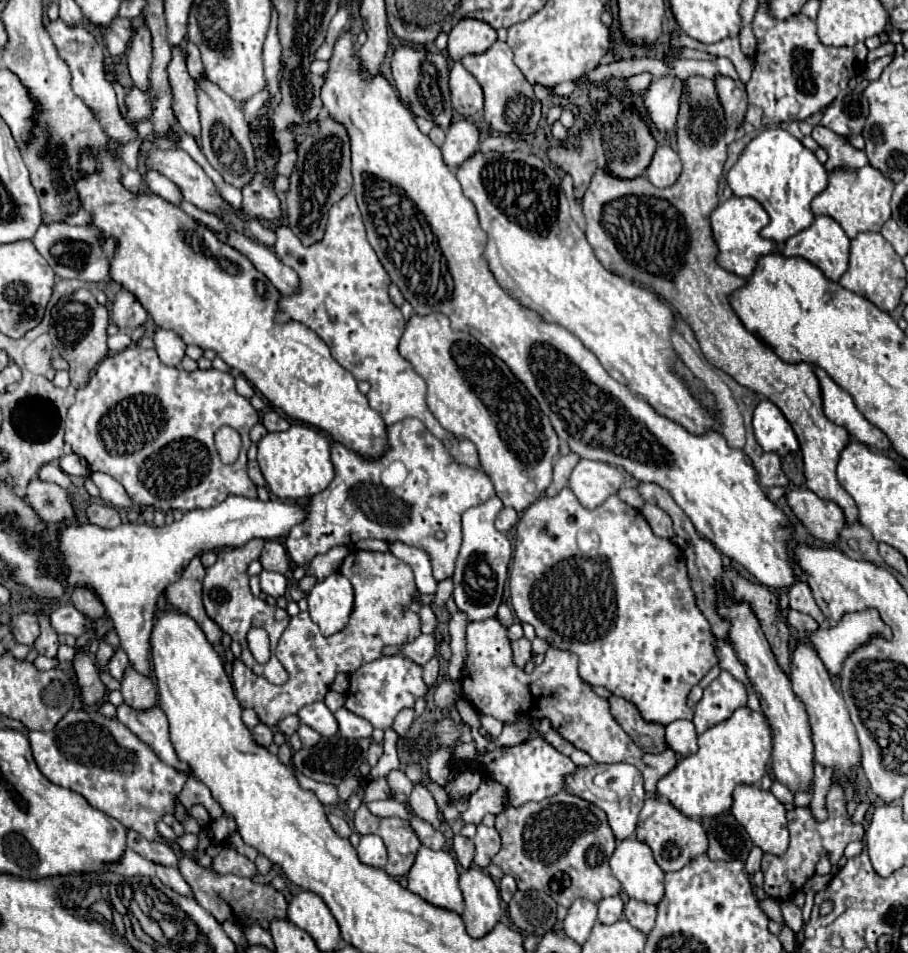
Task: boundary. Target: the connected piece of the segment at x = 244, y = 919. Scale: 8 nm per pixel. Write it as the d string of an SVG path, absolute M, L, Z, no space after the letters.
M181 857L179 871L181 871L183 879L191 885L191 889L195 893L195 901L207 913L211 913L219 923L231 921L231 923L235 923L241 929L245 925L259 925L263 929L269 929L271 921L275 921L275 919L287 919L287 905L289 903L285 901L285 897L281 895L281 891L277 891L271 885L257 885L251 879L233 875L233 873L227 873L227 875L215 873L211 869L201 867L191 857Z

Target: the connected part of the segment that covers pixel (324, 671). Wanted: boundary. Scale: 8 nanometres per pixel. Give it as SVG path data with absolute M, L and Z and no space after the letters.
M351 551L345 557L339 573L351 581L355 591L355 609L351 613L351 621L333 637L323 637L307 611L301 611L297 617L293 617L275 651L277 659L289 673L287 683L273 685L265 677L257 677L239 659L233 665L233 689L241 707L253 709L259 721L267 727L275 727L277 721L297 713L309 703L323 701L337 673L353 673L363 663L379 659L383 645L401 645L421 633L417 613L407 609L411 605L411 597L417 593L413 571L407 567L407 563L395 559L391 553Z

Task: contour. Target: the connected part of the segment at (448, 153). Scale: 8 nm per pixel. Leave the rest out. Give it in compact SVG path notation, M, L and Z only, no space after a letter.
M455 121L447 129L447 139L441 147L443 161L449 169L457 171L479 149L479 131L469 121Z

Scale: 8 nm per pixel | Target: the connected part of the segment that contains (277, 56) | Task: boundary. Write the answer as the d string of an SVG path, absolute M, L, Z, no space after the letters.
M273 9L271 15L271 29L267 33L267 41L263 47L263 61L265 61L265 77L267 77L267 85L269 85L269 95L265 99L265 105L269 101L275 99L277 91L279 91L279 83L277 83L277 73L281 67L281 43L277 39L277 11Z

